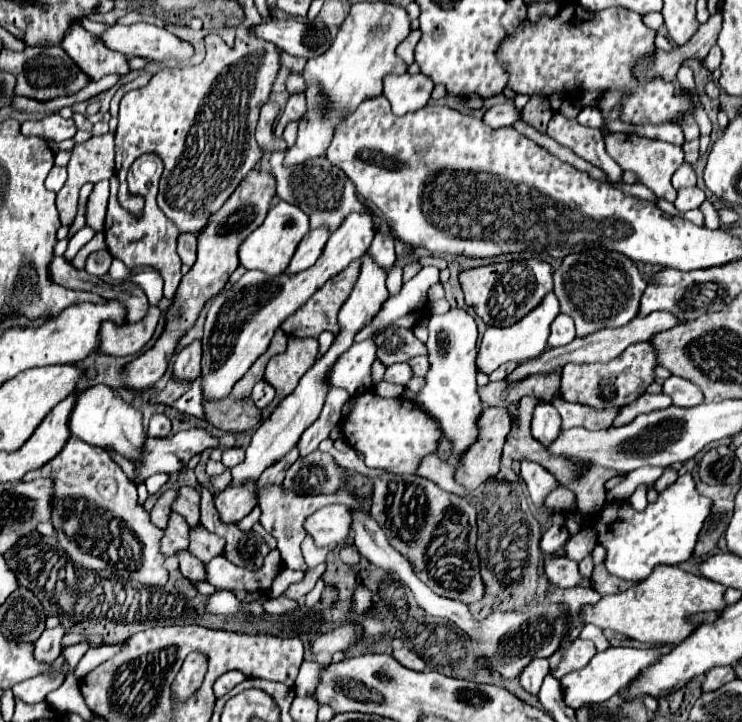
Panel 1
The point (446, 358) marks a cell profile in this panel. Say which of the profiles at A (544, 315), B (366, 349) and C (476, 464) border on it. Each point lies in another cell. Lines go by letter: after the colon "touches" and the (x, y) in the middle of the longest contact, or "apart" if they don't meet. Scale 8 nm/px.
A: touches (475, 360)
B: apart
C: touches (476, 439)

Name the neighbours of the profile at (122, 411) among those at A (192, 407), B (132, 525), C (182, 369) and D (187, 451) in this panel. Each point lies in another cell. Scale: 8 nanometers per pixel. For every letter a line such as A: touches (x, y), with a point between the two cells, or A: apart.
A: apart
B: touches (90, 445)
C: apart
D: touches (143, 449)

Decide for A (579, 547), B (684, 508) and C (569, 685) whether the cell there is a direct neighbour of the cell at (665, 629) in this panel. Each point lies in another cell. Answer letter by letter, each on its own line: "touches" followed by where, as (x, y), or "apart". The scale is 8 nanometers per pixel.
A: apart
B: touches (655, 569)
C: touches (660, 644)

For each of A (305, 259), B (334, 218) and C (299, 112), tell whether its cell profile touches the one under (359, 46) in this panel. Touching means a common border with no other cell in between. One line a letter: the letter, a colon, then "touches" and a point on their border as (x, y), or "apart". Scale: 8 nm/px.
A: apart
B: touches (301, 162)
C: touches (307, 109)

